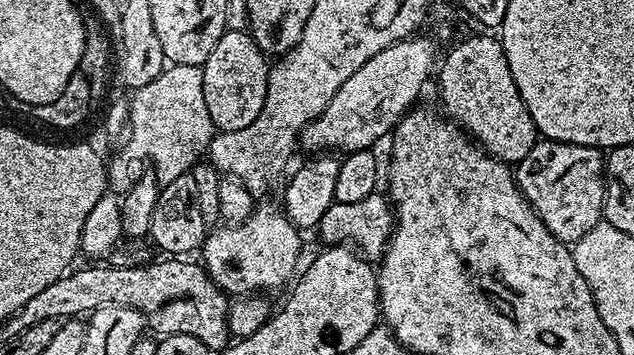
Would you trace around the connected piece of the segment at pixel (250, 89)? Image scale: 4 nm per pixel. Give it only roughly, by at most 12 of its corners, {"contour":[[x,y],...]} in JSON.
{"contour":[[227,30],[202,66],[206,109],[221,133],[258,119],[269,58]]}

